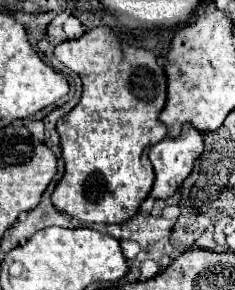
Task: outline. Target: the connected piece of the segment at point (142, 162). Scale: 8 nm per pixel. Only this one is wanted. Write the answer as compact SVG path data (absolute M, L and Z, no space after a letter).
M98 26L84 32L76 40L60 42L54 48L54 56L80 76L84 90L74 110L62 116L56 124L62 146L64 176L52 192L52 204L84 224L122 224L138 212L138 206L144 202L154 182L154 170L148 160L148 148L166 136L166 126L158 120L158 114L166 104L164 70L162 66L158 66L156 56L152 56L150 50L124 50L124 44L108 26Z

